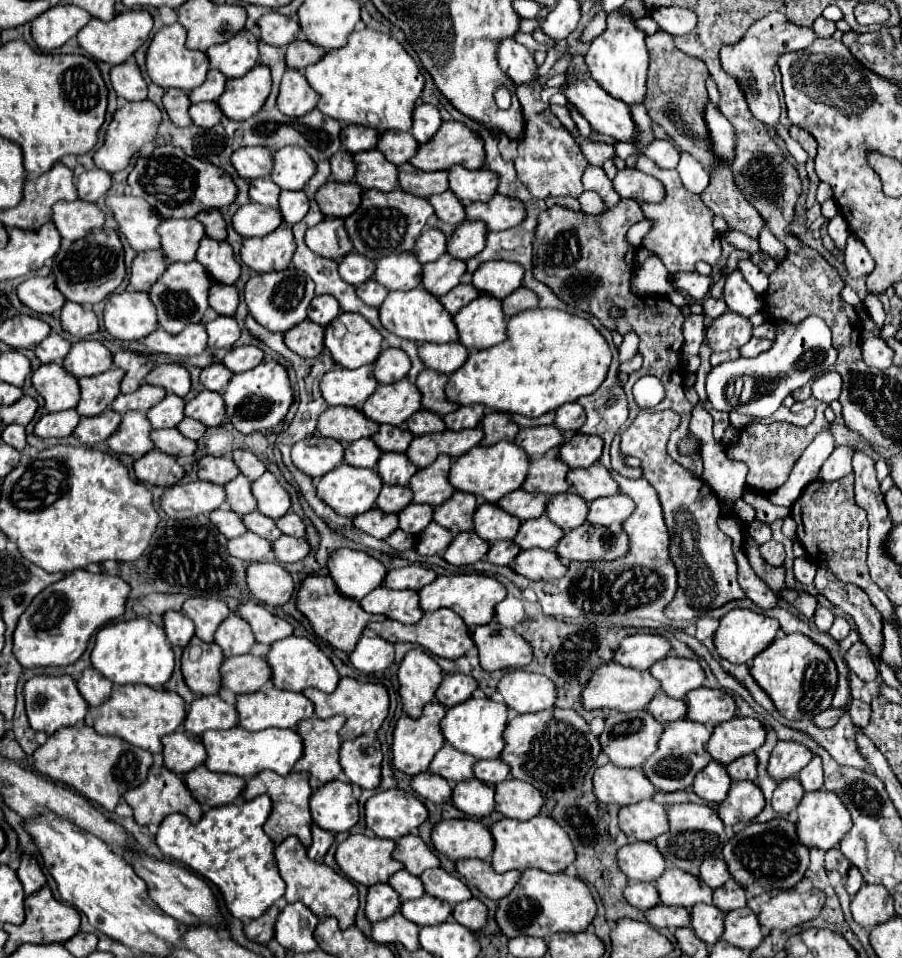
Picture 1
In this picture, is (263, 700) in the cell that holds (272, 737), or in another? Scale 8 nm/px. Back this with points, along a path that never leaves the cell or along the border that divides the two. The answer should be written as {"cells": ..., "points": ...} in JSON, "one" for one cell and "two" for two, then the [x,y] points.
{"cells":"two","points":[[238,725],[245,728],[245,730],[251,732],[265,730],[265,728],[272,727],[282,729],[296,729]]}

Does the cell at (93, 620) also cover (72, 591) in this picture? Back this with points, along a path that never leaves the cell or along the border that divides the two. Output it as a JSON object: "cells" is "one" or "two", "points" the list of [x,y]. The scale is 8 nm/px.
{"cells":"one","points":[[80,607]]}

